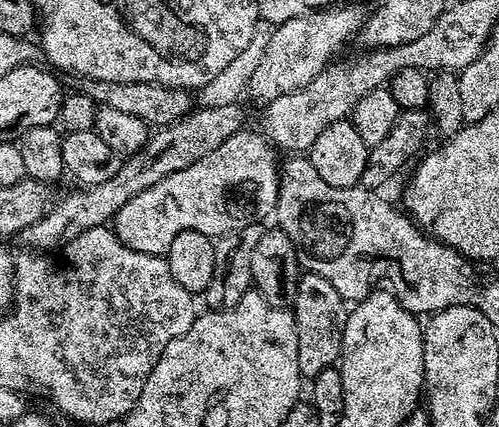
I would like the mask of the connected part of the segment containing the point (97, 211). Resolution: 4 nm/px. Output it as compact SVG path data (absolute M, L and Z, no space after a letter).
M236 103L228 106L212 106L211 108L199 107L197 110L191 111L189 115L169 129L170 145L167 148L160 149L155 156L150 156L147 160L138 160L142 158L127 159L108 182L91 184L78 190L82 192L68 193L59 204L57 201L41 220L29 227L28 235L30 235L31 242L43 244L46 248L55 247L54 249L57 249L63 242L73 240L74 237L85 232L87 228L100 228L107 222L113 221L114 215L118 213L119 208L124 206L124 202L132 202L132 198L136 198L136 194L140 194L140 190L148 190L152 186L156 186L156 182L168 178L168 174L176 174L176 170L184 170L188 166L200 162L200 158L212 154L212 150L216 150L216 146L224 146L224 142L228 142L228 138L232 138L232 134L243 131L242 107L241 103Z

